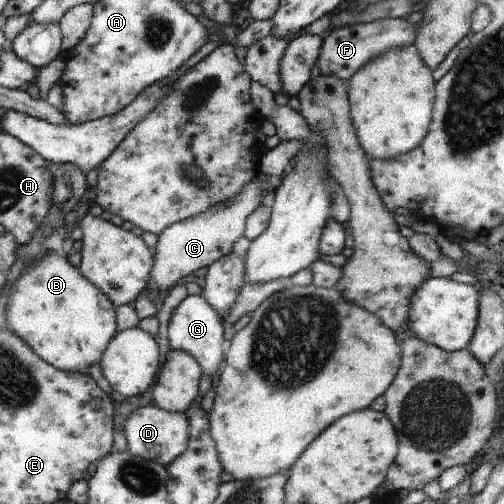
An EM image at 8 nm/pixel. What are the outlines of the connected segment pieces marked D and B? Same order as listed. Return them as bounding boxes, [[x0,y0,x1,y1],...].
[[123,402,189,467],[6,251,119,375]]

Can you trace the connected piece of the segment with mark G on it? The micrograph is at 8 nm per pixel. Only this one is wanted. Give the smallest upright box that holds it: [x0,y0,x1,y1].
[168,295,224,376]

